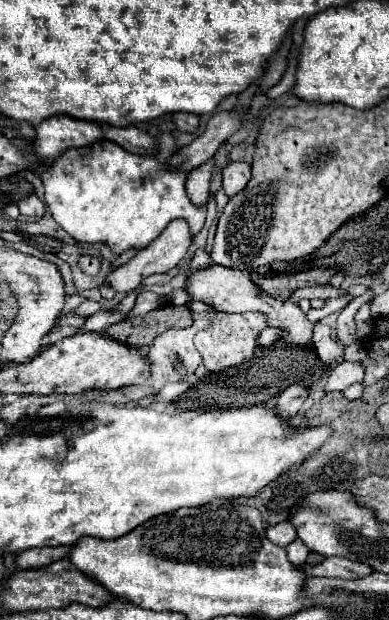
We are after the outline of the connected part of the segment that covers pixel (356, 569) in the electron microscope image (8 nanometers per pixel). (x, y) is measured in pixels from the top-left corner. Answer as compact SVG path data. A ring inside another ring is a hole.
M328 557L320 565L312 567L308 563L300 565L308 577L340 577L340 579L360 579L372 573L364 563L354 563L346 557Z

